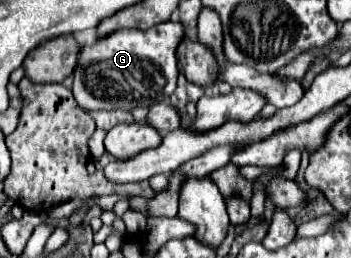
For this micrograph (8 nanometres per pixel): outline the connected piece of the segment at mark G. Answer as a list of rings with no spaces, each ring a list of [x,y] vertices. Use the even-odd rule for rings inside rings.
[[[161,23],[147,31],[121,29],[107,39],[97,41],[93,47],[83,47],[79,53],[77,69],[73,73],[73,95],[81,109],[123,109],[151,107],[165,101],[177,87],[177,59],[175,49],[185,35],[181,23]]]

